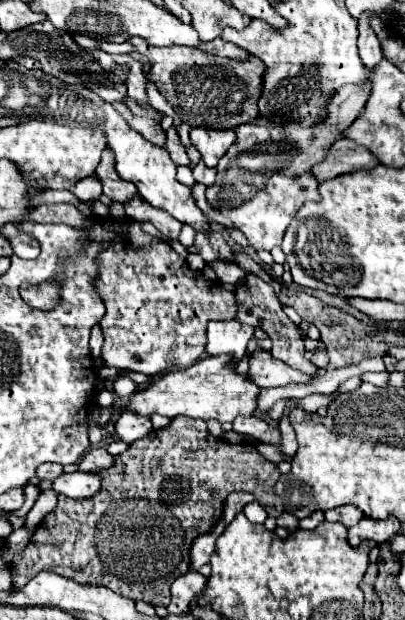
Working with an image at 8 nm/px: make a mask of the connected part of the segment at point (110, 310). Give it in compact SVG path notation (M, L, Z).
M57 203L57 205L39 205L29 221L35 223L65 223L69 227L77 227L85 231L93 243L101 243L101 253L97 255L97 275L95 289L105 303L105 315L101 319L101 331L105 337L101 359L105 367L115 369L131 369L143 375L161 375L171 369L191 367L205 351L205 331L207 323L213 319L235 319L237 301L235 295L225 291L219 281L209 281L201 271L193 271L185 259L181 259L173 247L165 241L157 241L157 237L145 233L139 221L133 221L125 215L121 203L109 203L107 217L87 217L75 205Z

